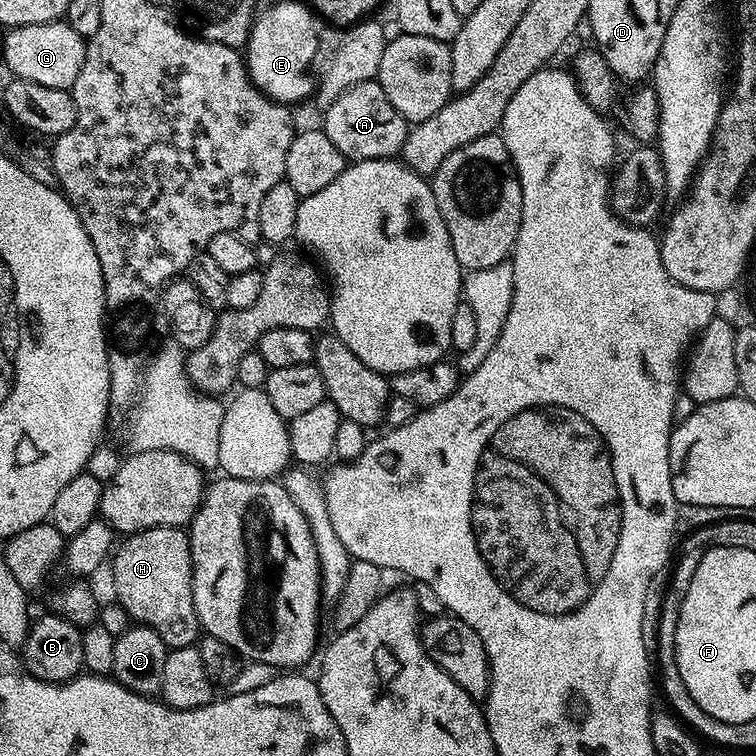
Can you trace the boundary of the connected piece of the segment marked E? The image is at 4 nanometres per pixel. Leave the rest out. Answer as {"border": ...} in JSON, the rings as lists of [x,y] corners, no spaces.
{"border":[[[280,2],[268,10],[264,9],[253,21],[252,29],[248,35],[248,43],[244,54],[245,65],[252,83],[264,95],[277,100],[280,103],[295,104],[294,102],[313,93],[316,86],[315,77],[308,72],[310,64],[316,56],[318,48],[318,25],[317,17],[305,3]]]}

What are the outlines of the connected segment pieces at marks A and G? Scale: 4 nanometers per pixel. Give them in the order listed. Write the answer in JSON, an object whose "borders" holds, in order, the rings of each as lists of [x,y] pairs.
{"borders":[[[[376,80],[358,82],[358,86],[350,86],[332,104],[323,109],[324,124],[322,130],[334,146],[349,161],[387,160],[395,157],[404,140],[408,137],[409,123],[394,106],[390,106],[390,98],[386,98],[386,90]]],[[[59,19],[9,28],[3,34],[4,64],[15,79],[71,89],[74,78],[78,78],[78,70],[82,70],[88,49],[85,36],[78,34],[78,30],[70,30],[67,22]]]]}

